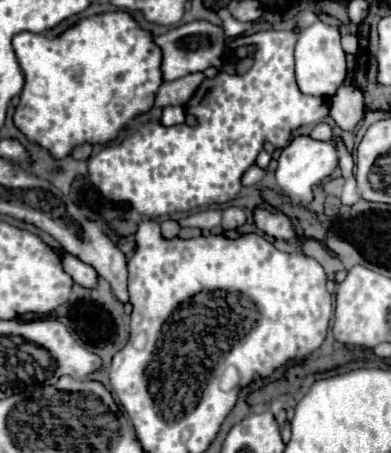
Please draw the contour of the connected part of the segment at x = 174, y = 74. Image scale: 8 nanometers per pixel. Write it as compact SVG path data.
M204 19L174 27L168 33L158 35L156 43L164 51L164 61L162 61L164 81L174 81L174 79L180 79L180 77L184 77L188 73L202 73L208 67L216 67L220 71L222 65L232 59L224 27L214 25L210 21L204 21Z

